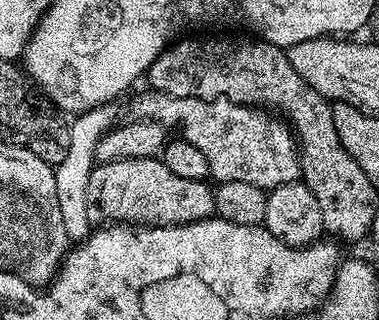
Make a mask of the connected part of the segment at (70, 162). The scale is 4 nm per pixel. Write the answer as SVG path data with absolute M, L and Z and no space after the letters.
M105 105L77 114L70 123L70 149L67 150L66 157L54 167L58 205L62 209L62 225L66 225L66 233L72 241L85 240L94 230L90 217L86 217L86 185L90 185L90 173L96 163L98 141L104 132L113 126L112 109L111 106Z

